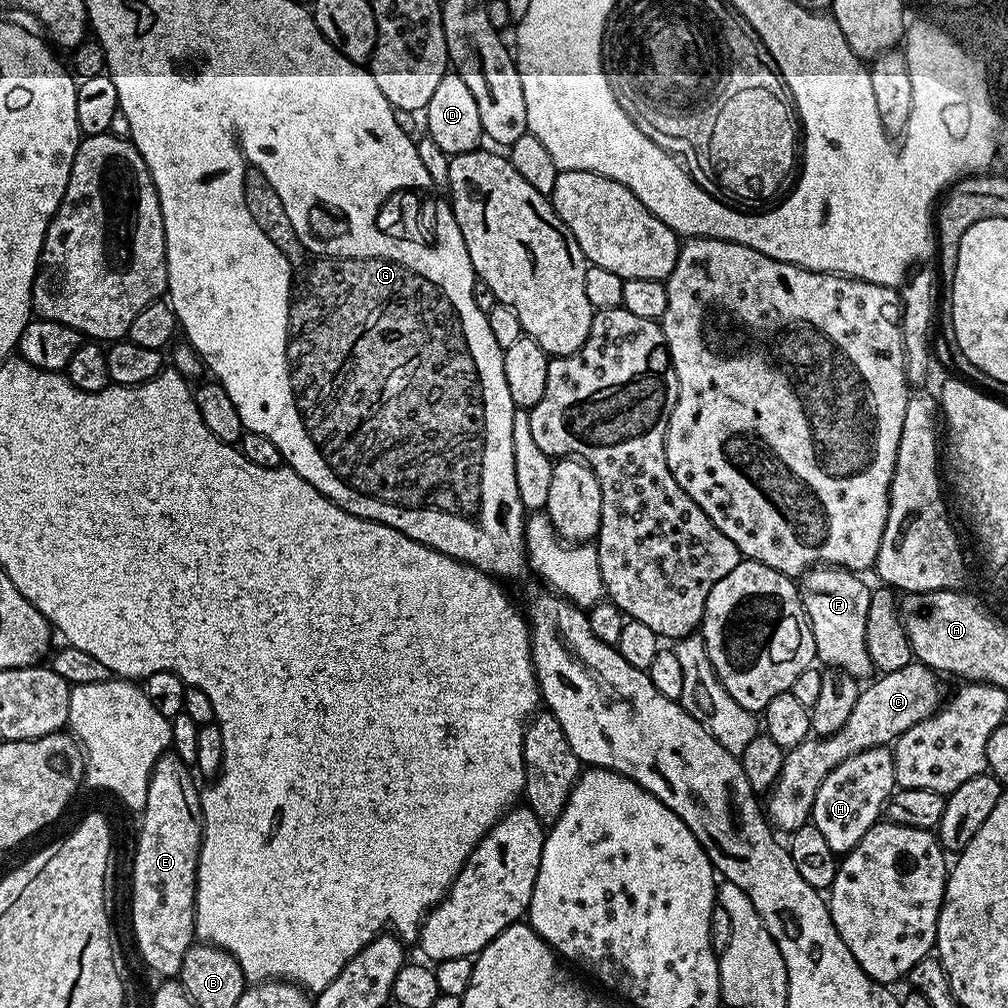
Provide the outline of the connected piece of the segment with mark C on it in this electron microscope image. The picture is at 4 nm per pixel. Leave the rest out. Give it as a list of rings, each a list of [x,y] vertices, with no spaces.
[[[913,662],[902,666],[902,670],[877,675],[869,688],[861,687],[858,702],[854,702],[854,711],[850,713],[850,718],[846,718],[842,730],[829,736],[803,740],[798,746],[785,751],[782,770],[766,796],[769,821],[785,834],[796,832],[803,824],[809,823],[818,786],[822,786],[826,774],[830,774],[838,762],[846,762],[846,758],[862,750],[891,745],[903,732],[910,730],[910,726],[934,715],[942,704],[940,680],[941,677],[931,668]]]

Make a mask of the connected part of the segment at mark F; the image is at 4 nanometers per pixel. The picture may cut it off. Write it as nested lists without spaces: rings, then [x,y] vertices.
[[[817,566],[799,577],[800,601],[808,615],[808,625],[814,634],[816,660],[830,668],[840,668],[846,674],[871,677],[874,669],[866,650],[866,618],[870,614],[873,589],[863,584],[861,577],[848,568]]]

